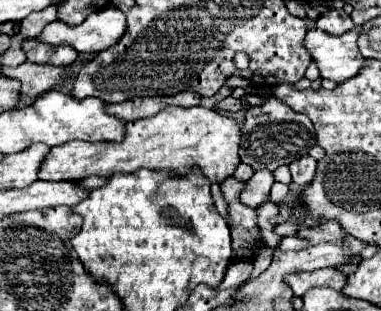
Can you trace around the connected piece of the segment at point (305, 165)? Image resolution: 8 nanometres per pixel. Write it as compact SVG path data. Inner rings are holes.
M307 155L307 157L301 157L301 159L293 161L293 163L289 165L289 169L291 169L293 183L299 185L299 187L303 187L303 185L307 185L307 183L313 179L315 169L317 169L317 161Z

